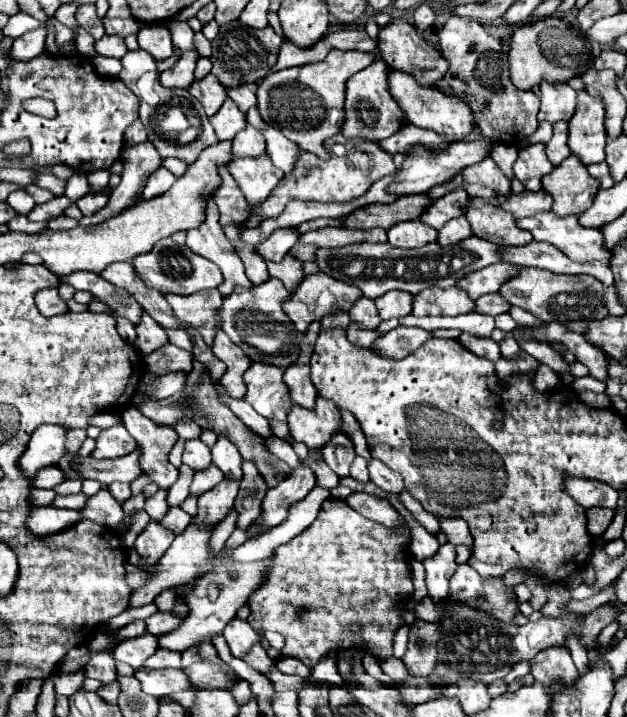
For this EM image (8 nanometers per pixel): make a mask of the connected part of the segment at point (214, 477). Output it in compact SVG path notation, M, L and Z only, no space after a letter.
M209 465L205 471L195 473L193 483L191 483L191 493L201 495L201 493L213 489L221 479L223 479L223 475L221 475L221 471L217 471L217 465Z

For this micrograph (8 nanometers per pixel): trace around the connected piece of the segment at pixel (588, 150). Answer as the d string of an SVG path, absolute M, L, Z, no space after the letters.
M577 93L577 111L569 121L569 149L581 159L583 165L605 161L607 133L603 125L605 109L601 99Z

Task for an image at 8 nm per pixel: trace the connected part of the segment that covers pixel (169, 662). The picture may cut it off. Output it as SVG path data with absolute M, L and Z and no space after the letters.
M157 649L157 651L145 661L145 667L151 667L151 669L167 669L167 667L181 669L181 653Z

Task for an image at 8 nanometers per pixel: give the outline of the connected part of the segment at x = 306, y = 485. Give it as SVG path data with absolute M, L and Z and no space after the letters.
M301 461L299 467L295 467L293 473L287 475L287 479L283 479L277 487L267 491L263 499L261 531L283 523L287 517L287 509L295 501L301 501L315 485L317 485L315 473L311 471L311 467L305 461Z

